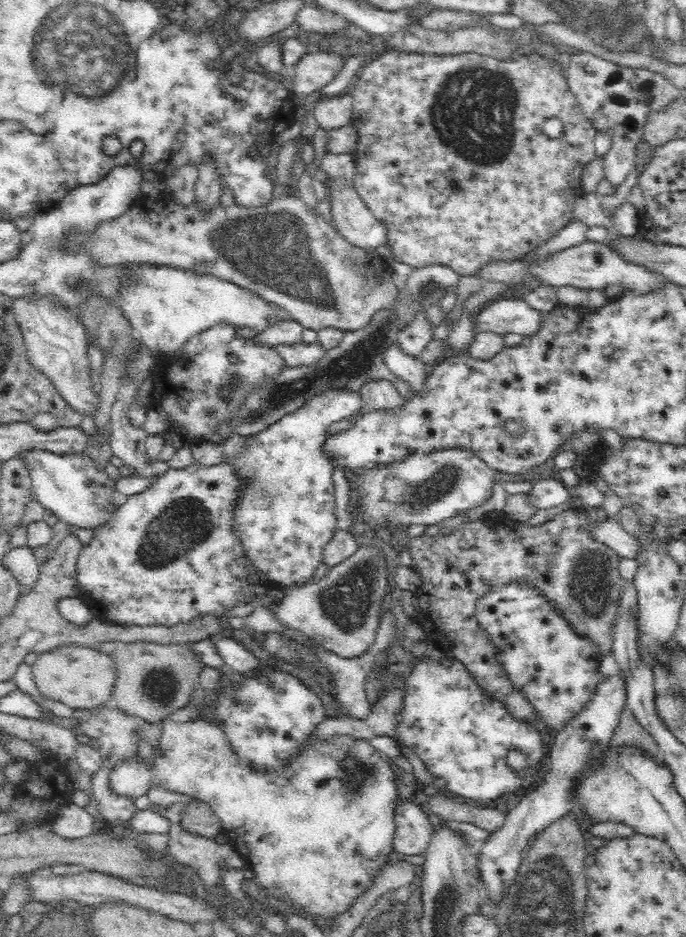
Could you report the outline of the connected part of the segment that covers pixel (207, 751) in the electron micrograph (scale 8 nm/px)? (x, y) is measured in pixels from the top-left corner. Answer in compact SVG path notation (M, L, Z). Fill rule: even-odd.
M173 718L166 719L162 724L162 735L160 748L163 756L156 754L153 769L147 767L140 759L137 763L124 763L118 765L109 773L109 784L112 793L118 796L129 796L134 799L144 795L151 785L160 786L167 791L180 794L190 795L192 798L207 800L221 818L222 833L226 838L226 842L230 843L245 858L248 867L252 870L252 880L254 885L258 887L258 891L262 891L268 899L286 903L288 909L298 913L306 918L326 919L328 921L336 920L341 914L351 909L359 898L370 889L373 889L377 878L382 871L392 865L390 861L390 852L395 850L395 838L397 835L397 824L395 816L397 815L397 806L401 800L403 793L402 787L397 783L396 773L392 768L392 761L384 756L384 754L372 744L369 740L360 737L354 738L351 734L332 734L332 736L323 736L319 734L319 730L314 728L304 740L302 744L290 754L286 756L278 766L266 766L266 768L257 768L249 758L242 756L234 747L233 742L229 739L230 733L224 730L223 726L214 723L212 720L196 721L178 725Z

